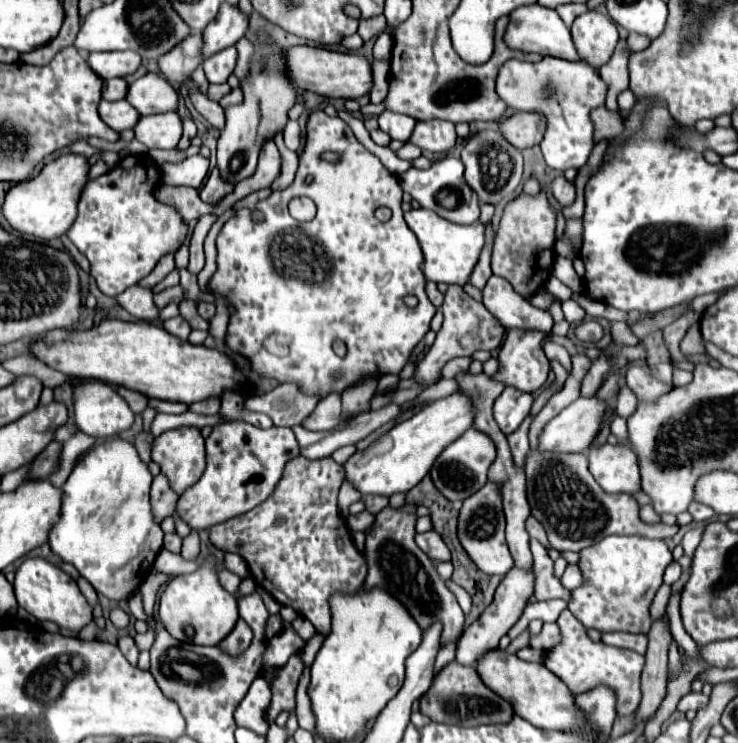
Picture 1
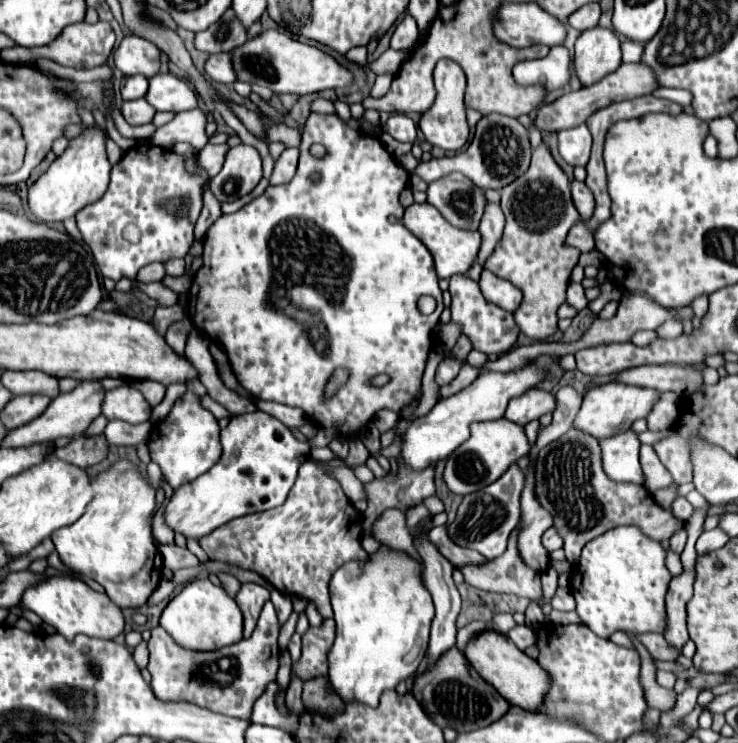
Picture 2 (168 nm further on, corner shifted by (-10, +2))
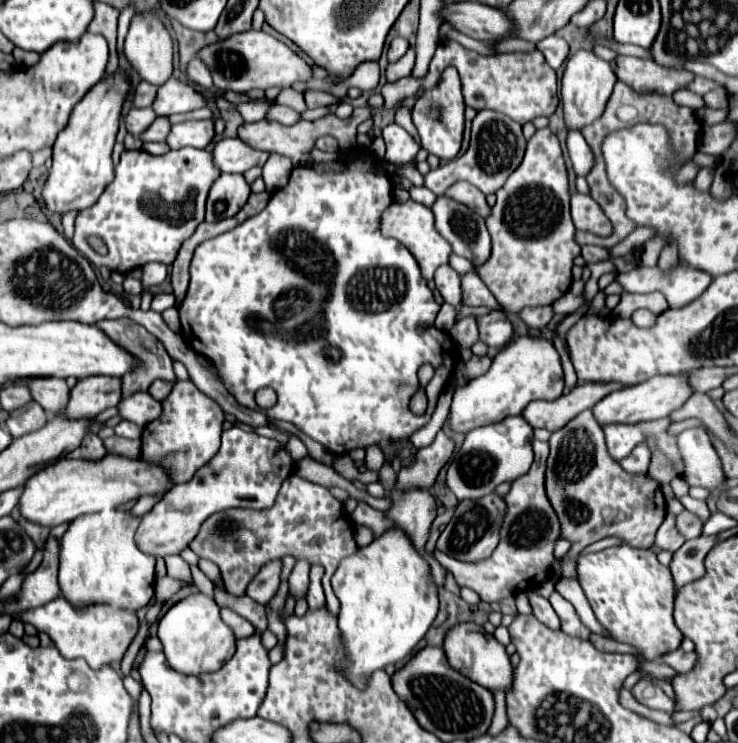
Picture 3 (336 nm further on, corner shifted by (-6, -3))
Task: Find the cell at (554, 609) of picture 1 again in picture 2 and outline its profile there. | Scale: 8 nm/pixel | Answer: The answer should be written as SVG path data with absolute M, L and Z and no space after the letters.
M558 587L554 597L552 597L552 607L560 609L560 611L574 611L576 609L576 601L572 597L572 591L566 587Z

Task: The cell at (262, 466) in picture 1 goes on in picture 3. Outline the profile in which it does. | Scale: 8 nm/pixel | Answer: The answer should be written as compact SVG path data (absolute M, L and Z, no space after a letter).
M236 426L224 430L218 454L204 468L200 468L190 482L170 488L164 498L142 516L136 532L136 544L152 556L164 558L166 554L180 554L196 538L208 516L230 508L272 508L282 482L292 474L292 470L294 460L286 446L278 440L264 438Z

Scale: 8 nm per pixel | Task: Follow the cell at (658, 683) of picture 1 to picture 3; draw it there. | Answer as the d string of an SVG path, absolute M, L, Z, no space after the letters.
M698 536L694 540L686 540L678 552L674 552L670 572L676 590L704 576L704 558L708 554L708 548L714 546L714 540L714 536Z

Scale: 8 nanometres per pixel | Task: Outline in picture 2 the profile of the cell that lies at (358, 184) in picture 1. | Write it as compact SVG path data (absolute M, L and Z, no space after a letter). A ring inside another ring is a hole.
M310 113L308 121L306 121L306 127L304 127L304 133L302 133L300 161L298 161L298 171L296 171L294 179L286 185L268 187L252 203L248 203L246 207L242 207L240 211L236 211L232 215L222 215L208 229L206 239L204 239L204 253L202 253L204 265L196 271L196 275L192 279L192 287L188 291L188 317L190 317L190 321L208 339L214 339L216 343L220 343L226 349L230 367L232 367L232 371L234 371L234 375L236 375L236 379L240 381L242 387L246 387L258 399L276 401L276 403L284 403L284 405L302 409L310 417L310 421L316 423L316 427L336 429L338 437L344 437L346 441L356 439L360 429L366 423L370 423L376 417L378 411L390 409L394 413L400 413L404 407L408 407L420 395L420 379L422 379L422 373L424 373L426 363L428 363L428 353L434 347L432 331L438 325L438 319L440 319L440 313L442 313L442 291L438 287L438 277L436 277L436 271L434 271L432 255L428 253L424 243L420 239L416 239L402 225L404 207L400 205L398 197L400 197L402 189L406 187L406 183L408 183L406 169L402 169L398 165L398 161L394 157L390 157L390 153L384 149L384 145L378 137L368 135L368 133L364 135L362 131L346 127L342 123L342 119L336 117L336 115ZM314 143L324 145L326 155L322 159L318 159L310 153L310 147ZM314 173L320 175L318 181L310 179ZM422 295L432 295L436 299L438 307L432 315L422 315L416 309L416 301ZM310 317L314 317L314 319L310 319ZM336 369L348 369L350 377L342 387L336 389L336 393L330 399L324 399L324 389L326 389L326 385L328 385L328 381L330 381L330 377ZM380 373L390 375L390 383L386 387L374 387L372 385L372 379ZM350 435L354 435L354 437L350 437Z

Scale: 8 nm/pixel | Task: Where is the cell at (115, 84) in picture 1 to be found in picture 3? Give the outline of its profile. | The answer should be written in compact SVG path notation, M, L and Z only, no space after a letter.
M140 82L136 86L136 90L132 92L132 104L136 108L146 108L152 104L152 98L156 96L156 86L148 84L148 82Z

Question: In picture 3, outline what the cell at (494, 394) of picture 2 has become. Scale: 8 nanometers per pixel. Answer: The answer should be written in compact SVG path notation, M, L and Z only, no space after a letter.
M516 338L504 350L496 354L490 370L484 376L470 380L454 392L454 400L448 414L448 428L458 434L466 434L472 428L496 424L508 416L516 416L532 400L554 400L564 390L564 374L560 356L552 342L542 338Z

